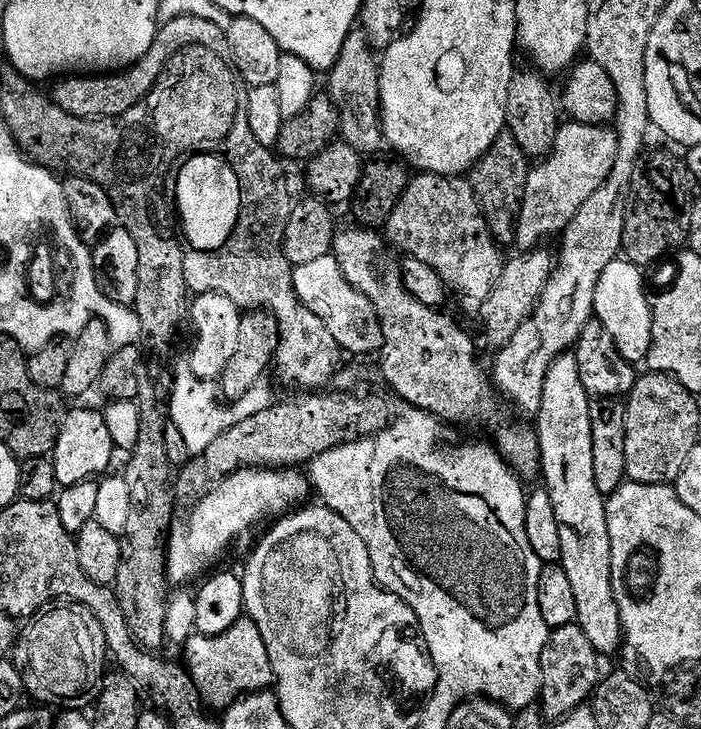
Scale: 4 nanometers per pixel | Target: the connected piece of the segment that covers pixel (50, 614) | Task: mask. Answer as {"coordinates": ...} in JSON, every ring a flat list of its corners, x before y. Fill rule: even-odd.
{"coordinates":[[58,600,40,608,27,621,28,624,19,629,18,639,14,645,14,663,16,669,22,674,24,691,32,696,37,705,56,708,84,708,93,703,94,697,102,687,102,681,106,675,104,660,109,659,106,646,106,634,102,634,102,625,98,618,81,604,75,604,73,600]]}

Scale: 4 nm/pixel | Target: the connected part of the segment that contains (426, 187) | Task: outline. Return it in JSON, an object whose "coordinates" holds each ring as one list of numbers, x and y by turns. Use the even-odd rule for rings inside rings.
{"coordinates":[[432,172,413,175,408,188,386,221,387,228,386,239,393,249,399,250,405,257,413,256,418,258,418,262,426,262,426,266,438,270,449,289,455,293,461,292,462,295,476,300,475,302,482,302,490,294,490,290,494,290,494,282,498,282,506,263,506,256,500,253,503,252,501,245,490,234,484,209,480,207,480,199,468,178,435,176]]}

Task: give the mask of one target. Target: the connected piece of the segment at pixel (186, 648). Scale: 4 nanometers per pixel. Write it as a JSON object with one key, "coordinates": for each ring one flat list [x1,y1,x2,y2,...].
{"coordinates":[[247,614,241,615,240,620,230,626,230,630,222,630,222,634,217,636,192,635,182,646,182,652,188,677,196,687,195,695,209,709,226,710,244,696,273,687,270,654,266,650,266,642,262,642,262,630,258,630]]}

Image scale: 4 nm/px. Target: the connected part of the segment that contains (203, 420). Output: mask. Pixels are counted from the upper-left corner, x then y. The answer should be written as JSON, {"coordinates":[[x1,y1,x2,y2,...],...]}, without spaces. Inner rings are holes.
{"coordinates":[[180,366,176,372,176,381,172,384,172,396,168,400,168,415,174,432,180,435,180,440,189,448,189,453,195,454,206,450,214,438,226,434,230,426,238,426,242,418,250,418,250,414,258,414,266,410,274,402,272,392,267,383,261,382,246,394,246,398,229,403,225,406,218,395,218,388,211,380,199,380,187,366],[228,407,228,408,223,408]]}

